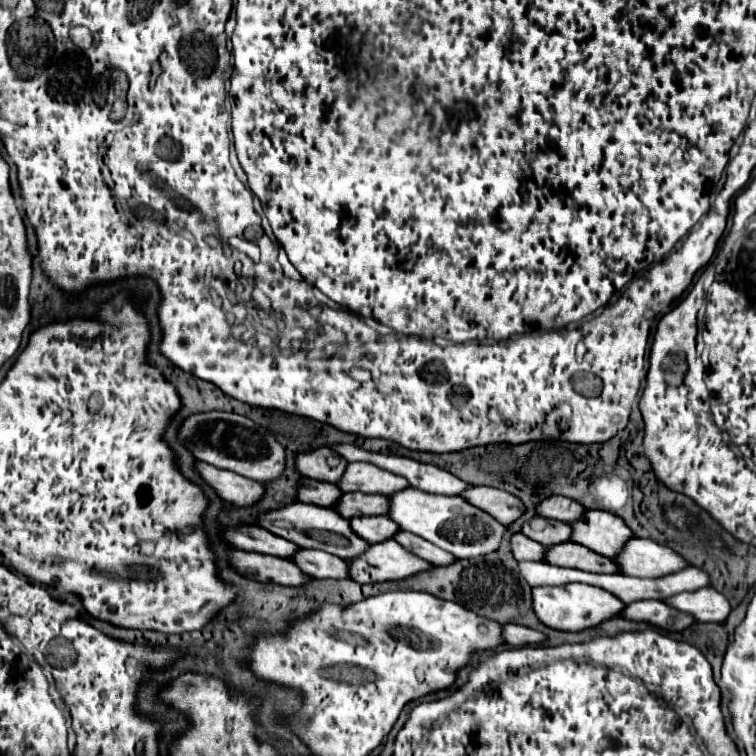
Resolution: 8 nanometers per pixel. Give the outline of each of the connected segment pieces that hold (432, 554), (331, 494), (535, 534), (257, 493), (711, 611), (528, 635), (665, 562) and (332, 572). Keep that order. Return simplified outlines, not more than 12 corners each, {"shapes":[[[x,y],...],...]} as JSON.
{"shapes":[[[407,533],[395,537],[399,545],[433,565],[451,565],[457,557],[423,537]],[[303,479],[299,501],[333,507],[341,497],[337,485]],[[533,517],[523,533],[545,547],[571,541],[569,523]],[[197,463],[199,475],[237,507],[253,507],[265,485]],[[713,587],[665,601],[697,621],[721,623],[731,605]],[[505,625],[505,643],[513,647],[547,639],[545,633],[521,625]],[[631,539],[615,557],[623,573],[663,577],[689,567],[651,539]],[[301,549],[291,557],[317,579],[351,579],[345,559]]]}

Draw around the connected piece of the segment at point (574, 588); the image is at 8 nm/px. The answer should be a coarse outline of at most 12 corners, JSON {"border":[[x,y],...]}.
{"border":[[585,583],[535,587],[551,629],[585,631],[621,615],[619,597]]}

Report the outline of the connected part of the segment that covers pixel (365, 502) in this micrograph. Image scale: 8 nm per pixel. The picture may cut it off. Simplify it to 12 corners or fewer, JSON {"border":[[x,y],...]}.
{"border":[[343,493],[335,511],[345,519],[385,515],[385,495]]}

